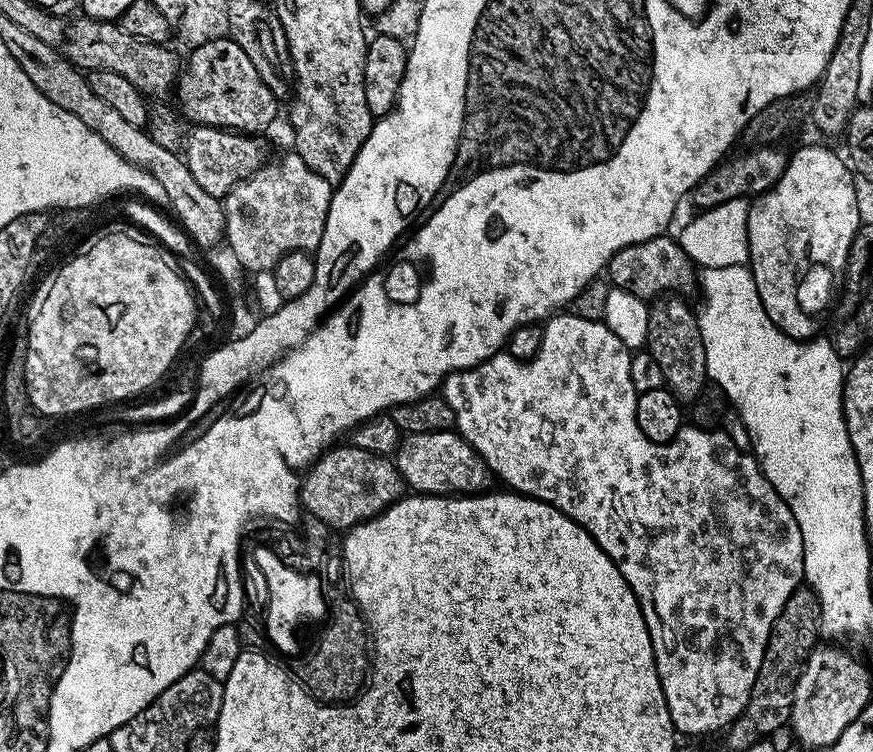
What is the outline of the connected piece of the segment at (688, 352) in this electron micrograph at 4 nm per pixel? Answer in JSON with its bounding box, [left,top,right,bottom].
[646,294,708,405]

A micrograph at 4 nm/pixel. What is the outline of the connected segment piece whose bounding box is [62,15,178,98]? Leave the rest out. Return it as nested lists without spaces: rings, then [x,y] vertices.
[[[81,15],[67,25],[66,35],[62,41],[62,51],[71,64],[81,70],[105,68],[122,74],[140,92],[152,98],[160,98],[168,87],[175,85],[178,80],[178,64],[171,47],[162,44],[152,44],[149,40],[134,38],[119,23],[111,20],[91,20],[89,16]]]

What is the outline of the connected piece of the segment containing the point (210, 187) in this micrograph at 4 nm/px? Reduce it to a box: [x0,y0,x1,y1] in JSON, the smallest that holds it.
[182,124,265,198]

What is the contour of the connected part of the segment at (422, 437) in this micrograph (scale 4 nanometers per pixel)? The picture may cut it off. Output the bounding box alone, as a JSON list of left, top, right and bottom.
[394,430,494,494]

